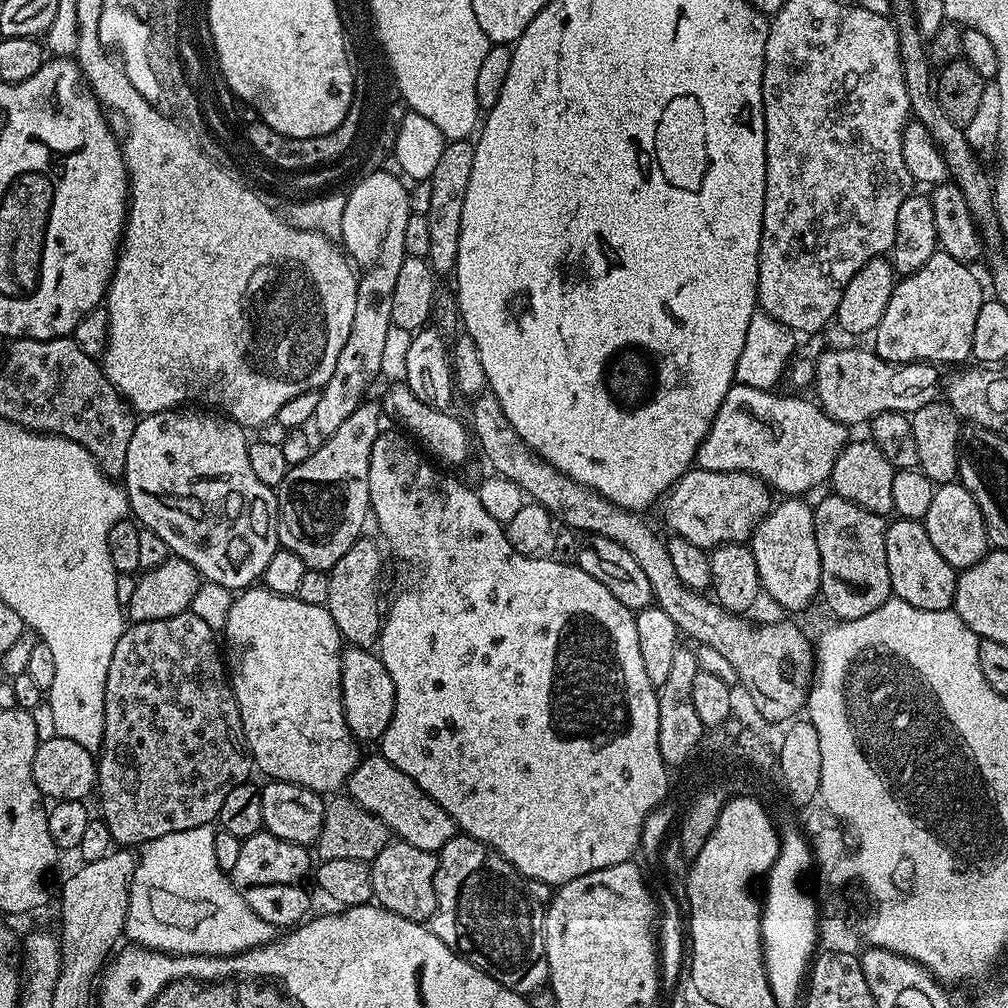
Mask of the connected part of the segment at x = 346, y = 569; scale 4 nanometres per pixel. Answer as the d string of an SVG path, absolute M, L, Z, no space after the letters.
M361 538L334 562L328 572L330 578L330 598L327 610L330 618L334 618L334 626L338 626L341 637L351 647L367 648L377 647L380 639L380 625L382 623L382 604L380 608L380 548L372 540Z

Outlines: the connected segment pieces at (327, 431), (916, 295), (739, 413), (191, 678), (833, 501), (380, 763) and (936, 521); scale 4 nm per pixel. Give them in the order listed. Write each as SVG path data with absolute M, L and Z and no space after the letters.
M377 170L361 175L361 180L353 186L344 196L344 209L342 210L342 226L338 237L339 243L342 245L343 251L346 253L349 261L354 265L355 271L358 273L356 281L356 301L354 302L354 322L350 325L350 334L346 337L346 346L342 346L342 354L338 354L338 362L334 362L334 374L330 374L330 378L325 382L323 388L319 389L320 398L318 407L312 415L311 427L317 428L321 432L321 437L327 438L330 434L334 434L334 430L338 430L338 426L342 426L342 422L346 422L346 418L350 418L350 414L354 414L354 410L358 410L358 406L365 403L368 387L375 382L376 376L381 375L380 367L382 366L382 342L386 342L386 330L394 327L392 323L392 311L394 310L394 281L398 278L398 270L402 270L402 262L406 255L404 251L404 243L406 242L406 222L408 217L413 215L412 202L410 199L410 188L406 183L403 184L396 176L391 176L385 170Z
M938 250L932 255L930 262L922 266L922 270L914 270L914 274L903 277L890 298L890 306L886 306L886 314L882 314L882 322L876 327L875 353L892 364L928 361L937 366L945 366L944 364L956 364L959 360L967 361L972 354L974 321L986 299L986 292L980 289L979 278L968 268L971 267L965 261Z
M733 383L732 388L722 398L722 406L718 406L718 414L714 414L714 422L696 451L695 463L711 472L749 472L759 480L767 482L771 489L788 498L800 498L811 488L819 484L827 485L832 478L834 462L838 462L838 454L842 454L845 444L849 443L849 429L841 421L828 416L815 399L803 400L803 395L775 396L775 391L766 388L755 388L745 384Z
M191 610L176 614L170 618L160 618L157 621L142 621L140 623L133 623L131 626L125 627L122 638L118 638L118 646L114 646L114 658L110 658L110 670L106 670L106 694L104 695L104 737L100 743L100 750L98 753L98 763L96 766L96 788L98 789L98 796L100 792L100 812L99 815L108 823L108 829L112 835L113 845L116 846L143 846L150 840L157 840L166 834L174 834L182 830L194 830L194 826L202 826L203 824L212 824L213 821L219 817L222 810L222 802L226 802L226 794L230 794L230 790L234 790L234 786L239 784L249 783L251 772L254 772L254 761L251 752L248 750L248 740L244 736L244 727L242 726L242 714L238 710L238 702L236 695L232 693L232 681L229 673L226 671L226 660L222 655L222 648L219 643L217 633L210 627L206 626L206 622L202 622L202 618L198 618L191 612Z
M827 494L820 501L815 501L814 538L818 538L818 554L822 562L820 575L820 596L828 603L837 621L866 618L866 614L874 614L878 606L882 606L892 596L890 582L890 566L886 566L886 530L888 524L885 517L874 514L862 506L854 506L854 502L846 502L846 498L835 494Z
M373 754L365 755L350 774L346 785L347 795L358 802L370 814L374 814L399 839L406 841L410 846L418 846L418 850L439 853L450 838L458 835L456 823L434 802L418 785L402 770L394 767L385 756Z
M959 482L937 487L934 499L930 502L930 510L926 510L922 523L926 534L930 534L930 542L934 542L938 554L942 554L942 558L946 558L952 568L963 570L974 566L990 551L982 510L978 510L978 502L974 502L970 490L966 490Z

